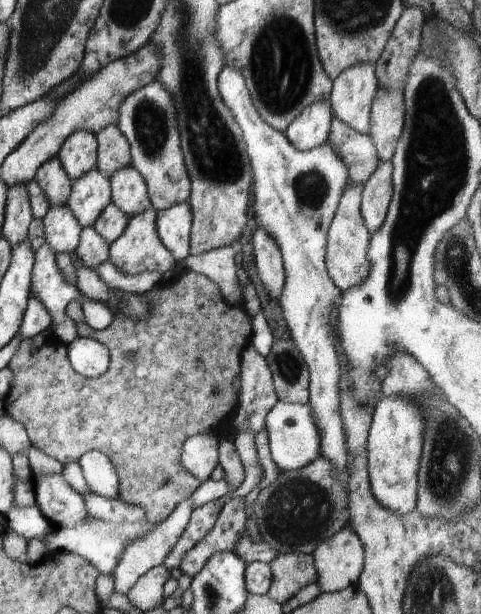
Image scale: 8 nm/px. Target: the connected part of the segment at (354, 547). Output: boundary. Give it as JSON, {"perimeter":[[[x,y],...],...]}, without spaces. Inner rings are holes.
{"perimeter":[[[349,527],[326,538],[313,553],[318,572],[315,584],[322,593],[336,593],[355,586],[363,570],[364,546]]]}

